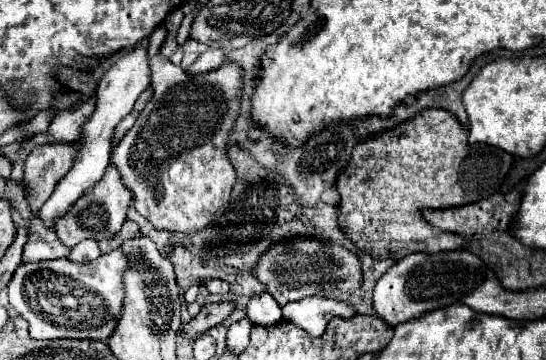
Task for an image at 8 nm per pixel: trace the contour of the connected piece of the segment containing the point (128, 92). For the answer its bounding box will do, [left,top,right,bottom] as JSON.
[39,39,149,229]

